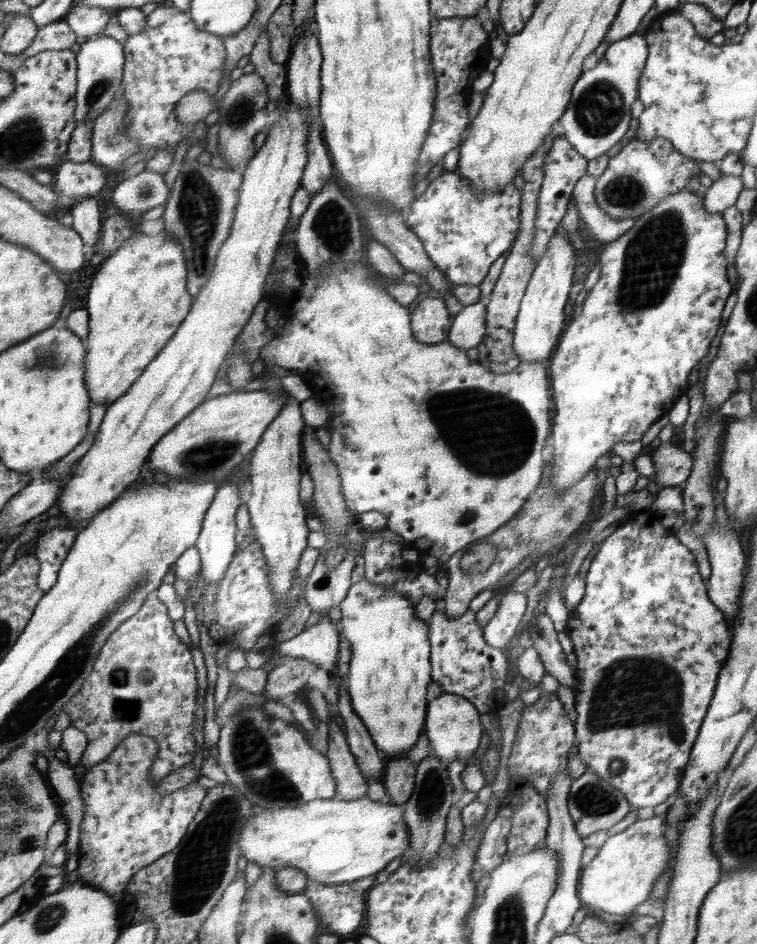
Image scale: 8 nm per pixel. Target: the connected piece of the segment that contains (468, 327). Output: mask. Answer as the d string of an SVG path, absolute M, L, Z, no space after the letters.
M480 297L476 303L465 306L451 321L450 335L447 341L452 346L465 351L477 347L486 336L486 313L489 299Z

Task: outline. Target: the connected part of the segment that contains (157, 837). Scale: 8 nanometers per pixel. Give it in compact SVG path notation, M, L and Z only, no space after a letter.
M131 734L102 764L86 770L82 783L87 813L82 825L81 848L78 850L82 856L78 867L80 880L108 891L113 897L117 896L114 900L118 904L125 900L124 895L135 875L179 848L209 793L209 789L201 784L188 785L174 794L160 792L159 784L151 780L151 768L159 756L157 747L158 742L151 736Z

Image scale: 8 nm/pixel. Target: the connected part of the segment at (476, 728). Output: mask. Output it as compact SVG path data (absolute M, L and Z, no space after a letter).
M442 692L438 697L434 697L427 710L426 734L436 757L440 757L444 762L454 762L468 760L473 755L472 752L478 748L478 742L482 740L482 726L476 709L474 704L459 694Z

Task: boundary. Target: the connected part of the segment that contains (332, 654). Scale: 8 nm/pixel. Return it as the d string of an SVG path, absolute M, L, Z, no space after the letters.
M325 615L310 629L302 631L292 639L280 642L277 649L287 657L307 658L317 668L326 670L332 676L337 663L341 637L340 625L333 624L328 615Z

